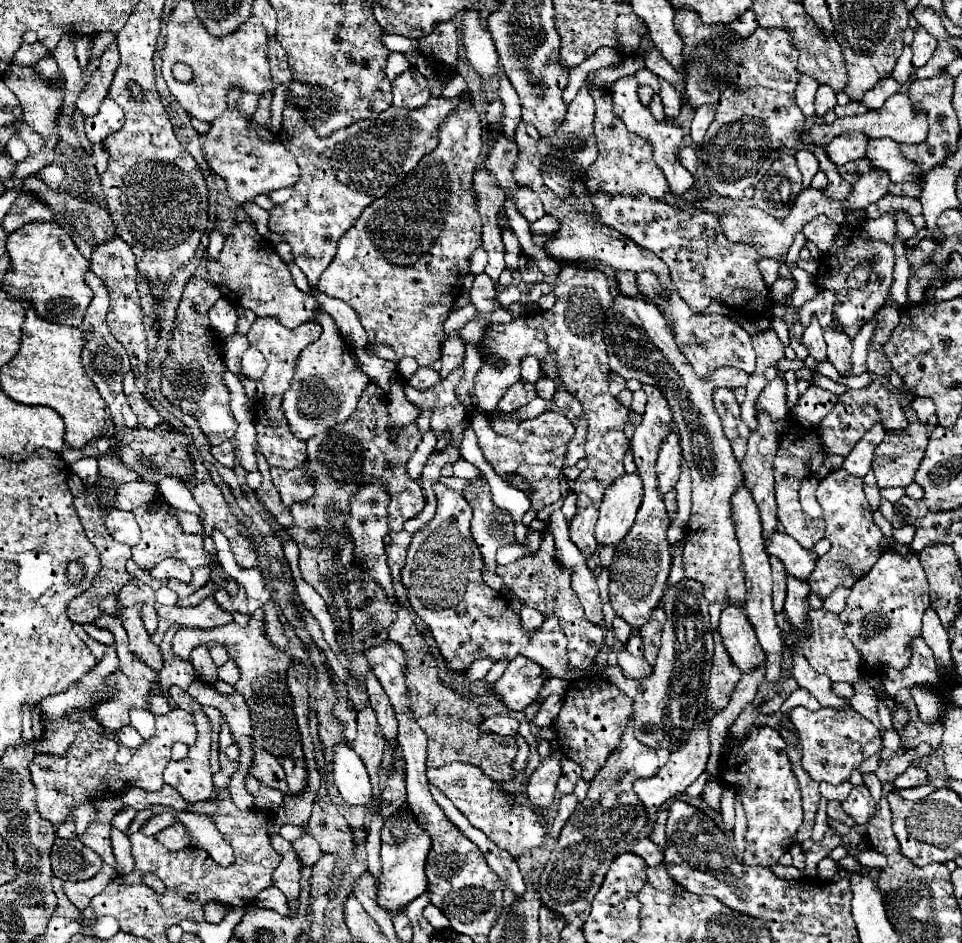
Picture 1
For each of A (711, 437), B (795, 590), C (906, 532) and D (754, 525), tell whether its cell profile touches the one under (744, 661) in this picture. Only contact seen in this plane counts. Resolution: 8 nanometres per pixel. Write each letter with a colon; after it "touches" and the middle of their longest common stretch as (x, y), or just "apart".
A: touches (734, 603)
B: apart
C: apart
D: touches (755, 632)

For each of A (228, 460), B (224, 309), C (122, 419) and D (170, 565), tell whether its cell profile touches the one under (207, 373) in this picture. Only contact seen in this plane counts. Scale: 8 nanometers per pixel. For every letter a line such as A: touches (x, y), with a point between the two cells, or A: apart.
A: touches (221, 443)
B: touches (209, 319)
C: apart
D: apart

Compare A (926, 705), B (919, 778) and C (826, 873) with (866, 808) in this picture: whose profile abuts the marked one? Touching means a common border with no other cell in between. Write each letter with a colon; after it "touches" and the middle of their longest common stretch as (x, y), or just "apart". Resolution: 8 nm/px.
A: apart
B: apart
C: apart

